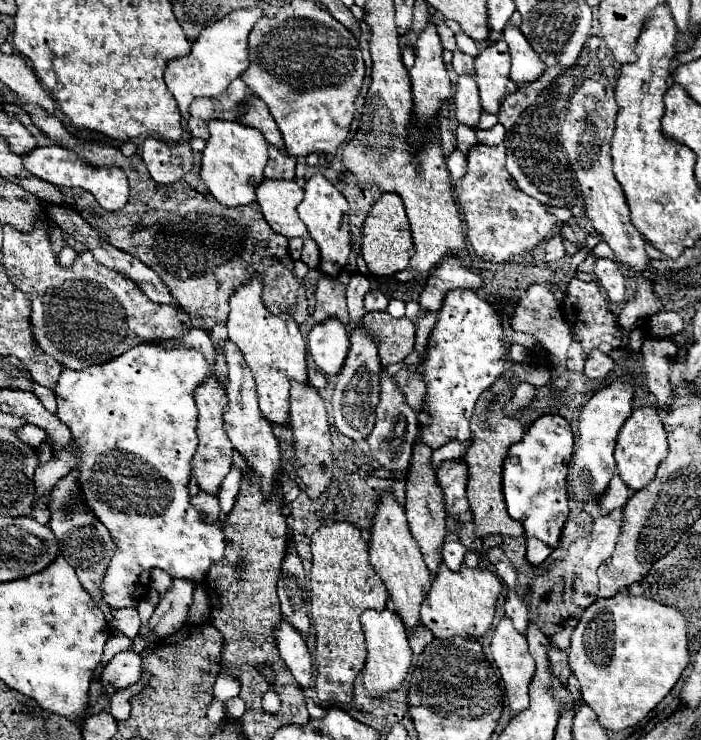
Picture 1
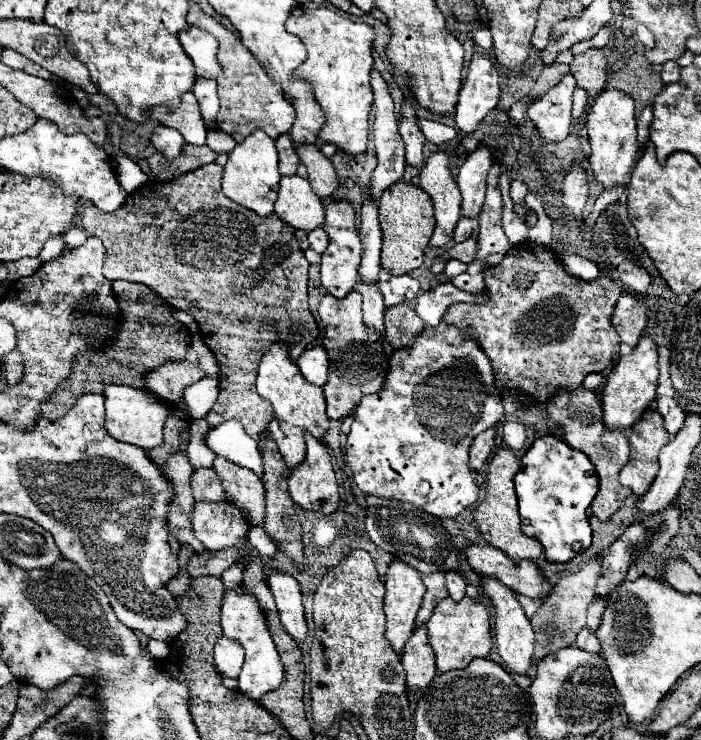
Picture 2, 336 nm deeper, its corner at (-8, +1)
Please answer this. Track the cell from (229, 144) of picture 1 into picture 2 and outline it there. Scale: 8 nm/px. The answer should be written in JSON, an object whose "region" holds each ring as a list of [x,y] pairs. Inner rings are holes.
{"region":[[[257,129],[253,135],[249,135],[243,143],[239,143],[231,153],[229,161],[223,171],[223,193],[233,199],[235,203],[255,211],[261,217],[267,217],[273,213],[273,205],[277,199],[277,189],[279,189],[279,159],[277,159],[277,149],[275,141],[265,135],[265,131]]]}

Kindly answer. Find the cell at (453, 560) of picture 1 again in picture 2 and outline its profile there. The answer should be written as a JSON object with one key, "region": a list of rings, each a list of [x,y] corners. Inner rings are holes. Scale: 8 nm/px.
{"region":[[[449,571],[445,575],[445,585],[447,585],[447,591],[449,591],[449,597],[453,601],[461,601],[465,597],[465,579],[453,571]]]}

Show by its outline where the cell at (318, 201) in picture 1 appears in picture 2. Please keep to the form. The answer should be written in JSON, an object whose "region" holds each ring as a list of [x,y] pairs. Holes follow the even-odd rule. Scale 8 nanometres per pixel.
{"region":[[[331,201],[327,203],[327,217],[323,229],[329,235],[329,245],[325,253],[321,255],[321,285],[327,289],[329,295],[335,295],[337,299],[351,293],[357,285],[357,267],[361,263],[363,245],[359,239],[359,231],[355,225],[355,209],[347,201]]]}

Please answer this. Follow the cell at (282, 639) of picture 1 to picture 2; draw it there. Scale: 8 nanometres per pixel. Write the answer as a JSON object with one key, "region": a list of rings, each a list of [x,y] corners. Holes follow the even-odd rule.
{"region":[[[271,573],[267,577],[267,585],[275,597],[281,623],[285,625],[287,633],[301,641],[307,637],[307,623],[303,615],[303,601],[301,601],[301,587],[295,577],[287,573]]]}

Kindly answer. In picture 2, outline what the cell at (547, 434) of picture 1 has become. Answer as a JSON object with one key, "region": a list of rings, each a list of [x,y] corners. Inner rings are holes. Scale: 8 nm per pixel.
{"region":[[[551,435],[537,439],[521,459],[515,491],[519,499],[521,531],[543,545],[543,553],[549,561],[567,563],[591,545],[591,527],[585,513],[599,491],[599,479],[585,453],[571,449]]]}

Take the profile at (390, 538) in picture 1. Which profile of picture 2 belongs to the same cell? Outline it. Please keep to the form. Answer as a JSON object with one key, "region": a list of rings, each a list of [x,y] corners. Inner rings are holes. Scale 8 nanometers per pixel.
{"region":[[[417,627],[411,639],[405,643],[405,649],[401,653],[401,663],[407,673],[407,687],[415,693],[425,691],[425,687],[433,681],[437,673],[435,655],[427,641],[425,627]]]}

